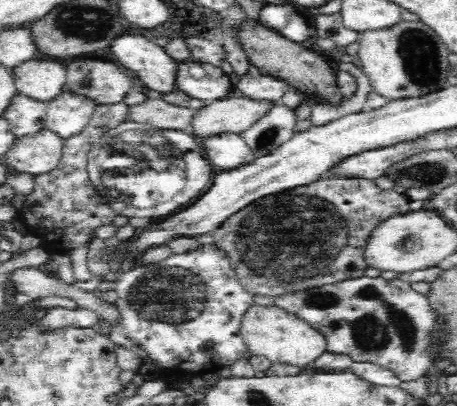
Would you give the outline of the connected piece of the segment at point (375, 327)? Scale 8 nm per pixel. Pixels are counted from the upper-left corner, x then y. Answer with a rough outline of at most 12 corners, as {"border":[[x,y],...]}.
{"border":[[363,275],[274,304],[327,351],[400,381],[433,366],[438,314],[406,280]]}

